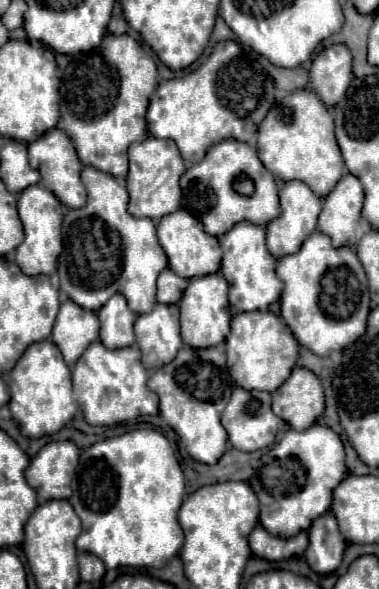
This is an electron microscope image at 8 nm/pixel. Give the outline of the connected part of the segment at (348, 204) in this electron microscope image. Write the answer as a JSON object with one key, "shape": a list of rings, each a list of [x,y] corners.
{"shape":[[[345,175],[335,189],[323,199],[323,211],[319,215],[319,225],[317,229],[333,239],[333,247],[355,247],[357,245],[357,225],[361,217],[361,207],[363,207],[363,185],[355,175]]]}

